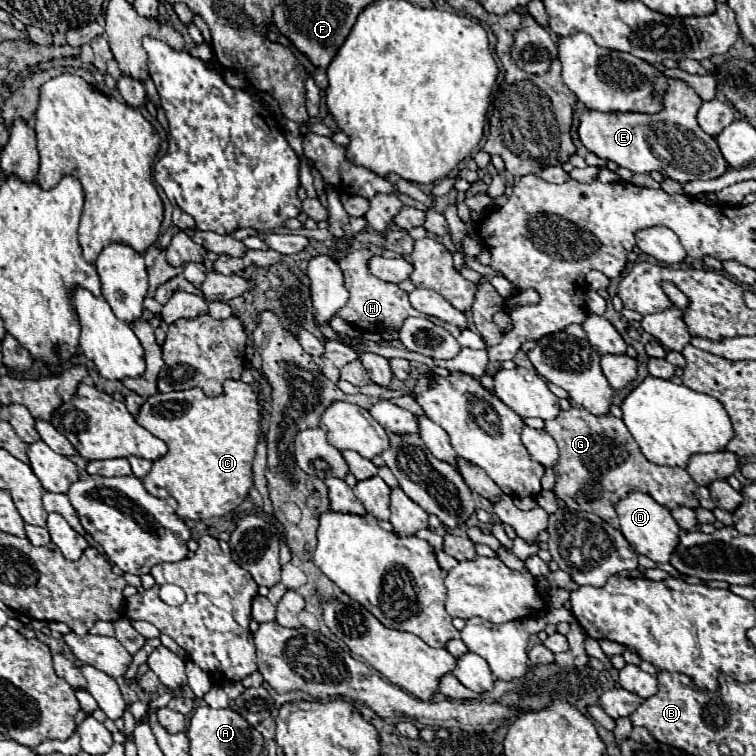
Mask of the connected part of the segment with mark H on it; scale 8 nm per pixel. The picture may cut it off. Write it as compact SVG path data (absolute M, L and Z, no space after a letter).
M350 249L350 253L340 259L340 269L344 273L344 287L348 289L350 299L336 313L338 317L342 317L354 329L360 329L364 333L384 333L384 331L392 331L392 329L398 331L402 327L402 323L404 323L406 317L424 316L434 324L443 326L455 338L460 335L461 330L455 325L414 311L414 307L408 301L408 293L404 293L398 285L392 285L392 283L386 283L386 281L380 281L378 277L374 277L370 273L370 269L368 269L370 257L372 257L370 249Z

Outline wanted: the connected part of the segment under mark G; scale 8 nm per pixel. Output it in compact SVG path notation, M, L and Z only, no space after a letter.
M572 407L568 411L560 411L560 415L552 421L546 421L546 433L554 437L560 449L560 459L556 463L556 485L552 493L566 503L568 509L590 511L602 517L612 527L618 527L614 505L624 499L624 491L642 491L648 493L656 503L666 509L674 507L690 507L698 509L696 499L696 483L682 467L658 467L650 463L634 437L626 429L622 419L612 415L596 417L590 415L582 407Z

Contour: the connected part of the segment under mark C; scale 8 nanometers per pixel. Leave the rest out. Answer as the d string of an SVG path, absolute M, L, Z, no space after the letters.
M228 379L224 383L224 393L218 397L208 397L200 387L156 393L146 399L136 421L168 445L168 453L154 461L152 471L142 479L142 483L150 495L160 497L162 493L168 493L174 497L178 501L176 513L182 519L208 519L226 515L248 497L248 489L252 487L252 461L260 441L260 405L258 393L252 385Z

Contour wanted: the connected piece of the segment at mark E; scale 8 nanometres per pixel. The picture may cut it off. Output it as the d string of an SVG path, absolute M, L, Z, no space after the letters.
M670 79L670 91L664 95L664 109L654 115L646 113L600 113L586 111L580 117L578 135L588 151L604 161L610 159L634 173L658 171L664 177L676 179L682 185L688 181L708 181L726 173L726 161L714 137L706 135L696 121L702 99L690 85L680 79Z

